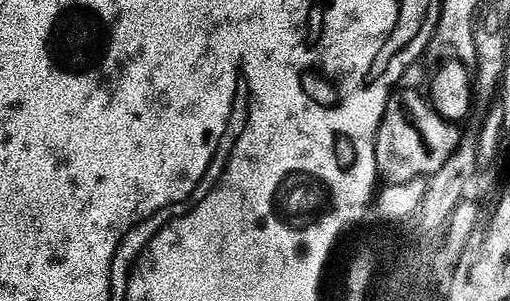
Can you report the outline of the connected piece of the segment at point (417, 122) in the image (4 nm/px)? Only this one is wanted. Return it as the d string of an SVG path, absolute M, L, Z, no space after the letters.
M406 89L391 94L391 102L387 105L383 123L377 133L375 150L379 179L387 187L430 179L448 163L449 157L457 151L461 138L458 124L441 119L424 94L422 97Z

